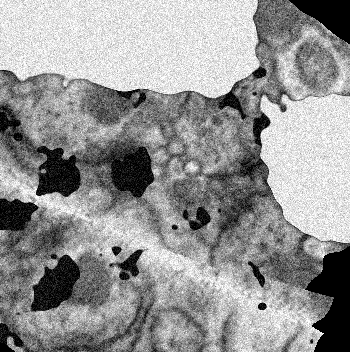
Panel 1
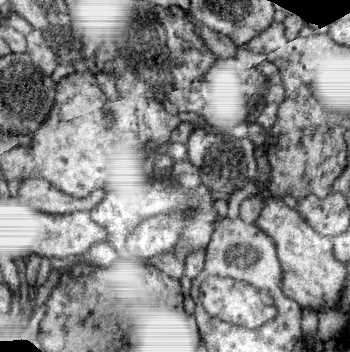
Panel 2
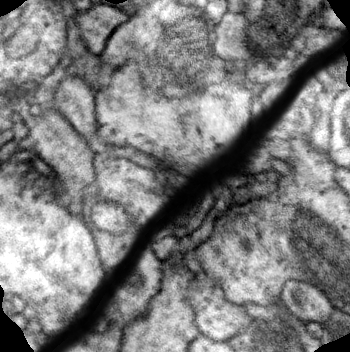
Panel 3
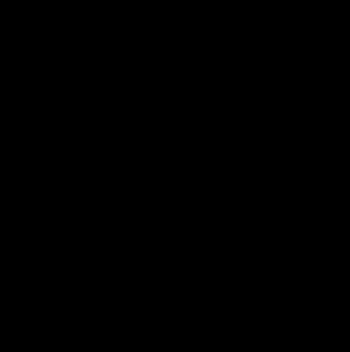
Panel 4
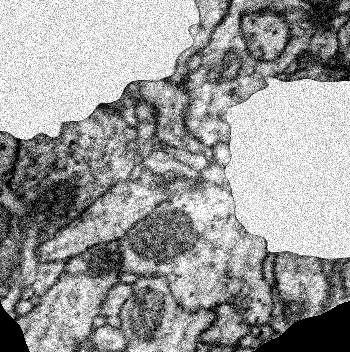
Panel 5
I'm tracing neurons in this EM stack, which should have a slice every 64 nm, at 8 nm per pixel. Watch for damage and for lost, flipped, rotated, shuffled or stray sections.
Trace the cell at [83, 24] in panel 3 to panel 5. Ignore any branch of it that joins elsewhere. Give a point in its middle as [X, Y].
[229, 327]

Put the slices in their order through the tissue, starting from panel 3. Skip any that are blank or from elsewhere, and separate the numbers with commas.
3, 2, 1, 5

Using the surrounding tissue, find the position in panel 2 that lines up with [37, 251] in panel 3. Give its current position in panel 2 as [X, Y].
[123, 319]

